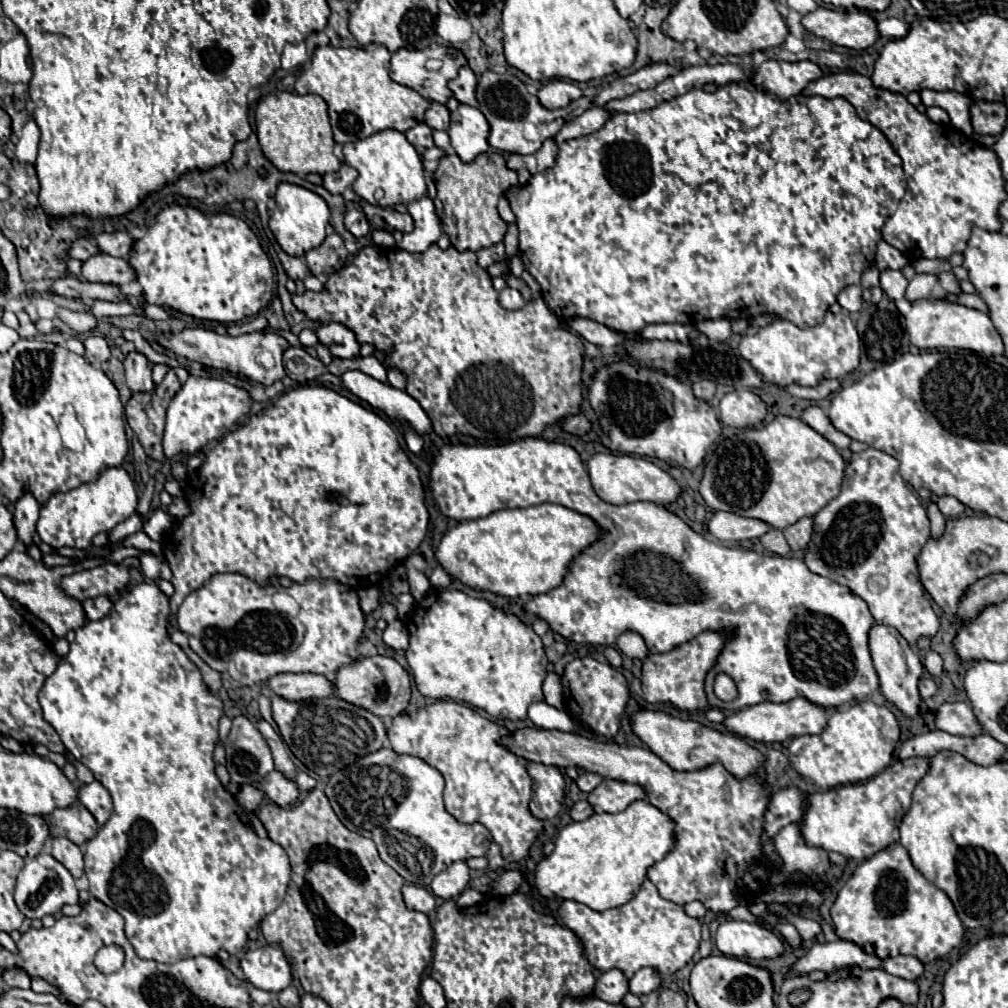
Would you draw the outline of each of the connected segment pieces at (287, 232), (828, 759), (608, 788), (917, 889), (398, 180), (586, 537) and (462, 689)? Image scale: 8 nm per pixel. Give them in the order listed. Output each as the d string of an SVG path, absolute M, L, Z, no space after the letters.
M279 184L275 202L277 206L271 214L269 228L275 234L279 246L289 256L303 256L307 250L317 248L325 240L325 226L329 224L329 208L319 194L295 184Z
M865 700L829 714L827 726L821 734L793 738L789 744L789 760L803 778L827 790L843 784L865 782L883 772L893 760L897 744L899 724L893 712L887 706L877 706L875 702Z
M603 780L591 794L589 802L595 812L621 812L637 800L647 800L647 790L639 784L629 784L623 780Z
M897 842L867 858L863 864L855 868L851 878L839 890L835 904L831 906L831 918L835 924L835 932L841 940L855 942L869 954L877 954L879 958L909 954L929 964L941 956L947 956L953 948L961 946L965 926L961 924L953 902L947 898L943 890L939 890L933 882L929 882L911 862L909 852Z
M383 130L365 140L345 144L343 156L345 156L345 162L357 168L359 172L357 180L353 182L355 194L369 204L381 207L409 204L427 194L421 158L415 152L415 148L407 142L405 134L399 130Z
M537 504L529 508L507 508L485 518L459 522L439 542L435 560L455 580L473 590L499 596L535 596L555 588L575 554L599 536L597 524L559 504Z
M433 590L421 602L415 604L415 610L405 620L405 626L409 630L409 650L405 652L405 656L413 672L417 690L423 696L465 702L473 708L485 710L495 718L505 720L523 720L527 716L529 704L543 700L543 692L539 690L539 678L543 686L547 674L545 666L549 660L545 656L541 638L533 632L533 628L527 622L503 614L489 602L471 598L465 592Z

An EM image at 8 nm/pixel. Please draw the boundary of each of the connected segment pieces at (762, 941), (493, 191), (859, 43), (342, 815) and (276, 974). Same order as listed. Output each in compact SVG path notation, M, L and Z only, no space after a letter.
M743 920L723 922L717 930L715 944L725 956L731 958L763 960L763 958L779 958L785 952L785 940L781 936L773 934L765 926Z
M485 152L479 154L477 160L473 160L471 164L461 162L457 154L445 154L435 170L435 184L437 196L433 202L437 216L441 220L443 232L449 236L451 244L459 252L463 250L477 252L503 240L507 224L497 214L497 202L507 188L517 184L517 172L507 168L503 154Z
M817 8L803 16L803 26L819 38L827 38L837 46L865 50L879 38L877 22L865 12L835 12L829 8Z
M381 748L373 754L367 754L363 762L359 760L349 768L333 774L325 786L325 794L335 814L349 830L355 830L357 834L363 834L365 838L371 838L377 844L377 850L385 864L389 864L407 882L427 888L431 880L439 872L443 872L449 864L457 860L465 862L475 856L485 856L491 844L491 832L483 824L457 822L445 810L443 788L445 788L445 780L437 768L425 764L421 758L401 756L391 748Z
M259 946L255 950L247 950L241 968L245 978L261 990L281 992L291 984L291 966L283 952L273 946Z

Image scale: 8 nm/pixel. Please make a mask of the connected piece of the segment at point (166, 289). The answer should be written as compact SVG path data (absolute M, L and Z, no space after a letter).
M165 206L155 216L155 222L147 228L145 236L135 240L129 266L137 274L137 282L143 288L145 302L157 304L161 308L173 308L199 320L241 322L243 318L257 316L271 304L273 298L273 268L257 236L241 218L225 212L207 216L193 206Z

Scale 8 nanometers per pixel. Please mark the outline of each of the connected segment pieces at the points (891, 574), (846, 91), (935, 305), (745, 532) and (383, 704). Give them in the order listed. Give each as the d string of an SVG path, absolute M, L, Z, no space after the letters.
M867 448L853 454L847 462L845 474L851 476L841 488L841 494L813 516L813 538L805 552L807 568L819 576L831 576L831 580L849 586L853 594L867 602L875 622L897 628L909 644L915 644L915 640L921 636L935 636L939 630L939 618L931 608L931 600L919 580L917 568L917 556L931 538L929 518L923 504L905 486L905 480L899 474L899 462L881 450Z
M839 72L839 74L823 76L811 82L811 86L807 86L803 94L807 96L817 94L823 98L839 96L839 98L849 100L855 106L859 118L877 126L887 136L887 140L891 142L899 158L903 160L903 170L907 176L907 192L901 198L897 212L885 222L883 240L895 246L897 250L901 250L911 262L919 258L949 258L953 252L963 252L973 226L979 226L983 230L1001 228L997 208L1007 198L1007 192L1003 190L1005 180L999 174L999 162L995 162L995 154L991 154L989 148L981 146L973 138L967 138L963 132L959 132L953 126L931 122L925 114L921 114L915 106L911 106L903 94L877 88L873 86L871 78L861 76L857 72Z
M921 298L913 302L913 308L905 316L905 322L907 322L907 332L909 332L911 342L921 350L958 348L973 350L983 356L1003 356L1005 354L1005 346L1003 346L999 332L991 324L991 318L981 310L973 310L961 304L949 304L945 300Z
M713 512L711 520L707 522L707 530L721 542L739 542L763 536L769 530L769 526L761 520L743 518L733 512Z
M381 654L363 656L337 670L333 680L333 694L349 704L369 710L379 718L385 718L385 716L393 718L393 716L399 716L409 704L411 676L399 662L395 662L389 656L381 656Z

